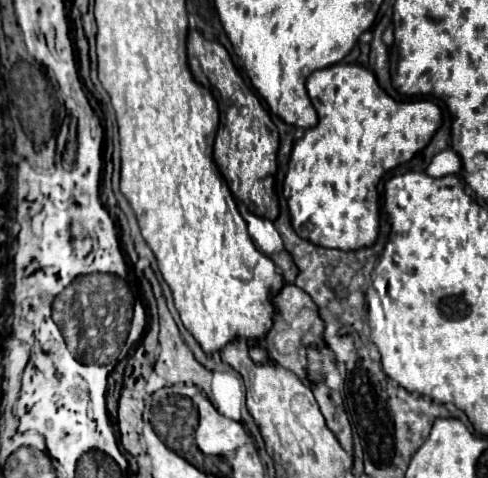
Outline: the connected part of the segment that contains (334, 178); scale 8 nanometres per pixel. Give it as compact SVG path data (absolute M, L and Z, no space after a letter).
M347 64L315 70L307 78L307 92L317 110L319 122L315 128L309 128L301 140L295 142L289 158L289 170L283 182L283 194L287 196L293 228L301 238L313 242L315 246L337 250L369 248L377 240L379 232L375 190L377 182L387 170L409 162L429 144L441 124L441 110L429 100L405 104L395 102L379 88L371 70Z

